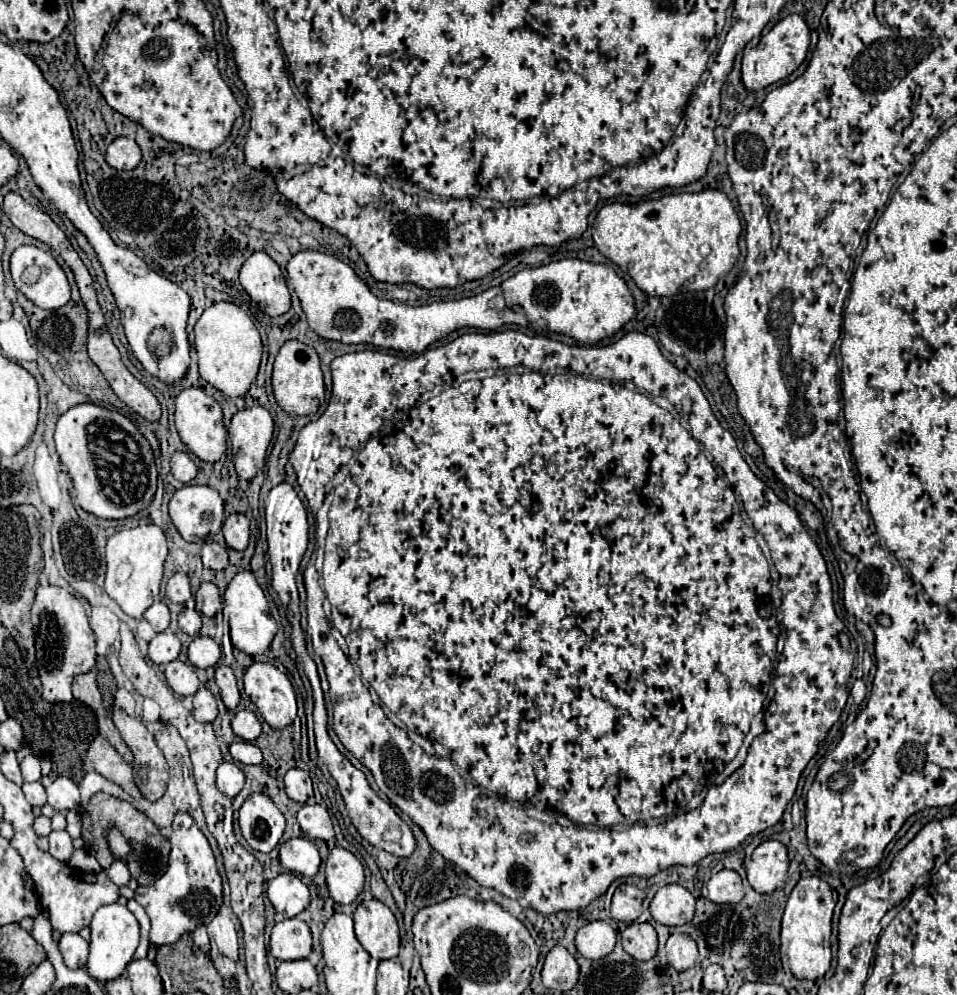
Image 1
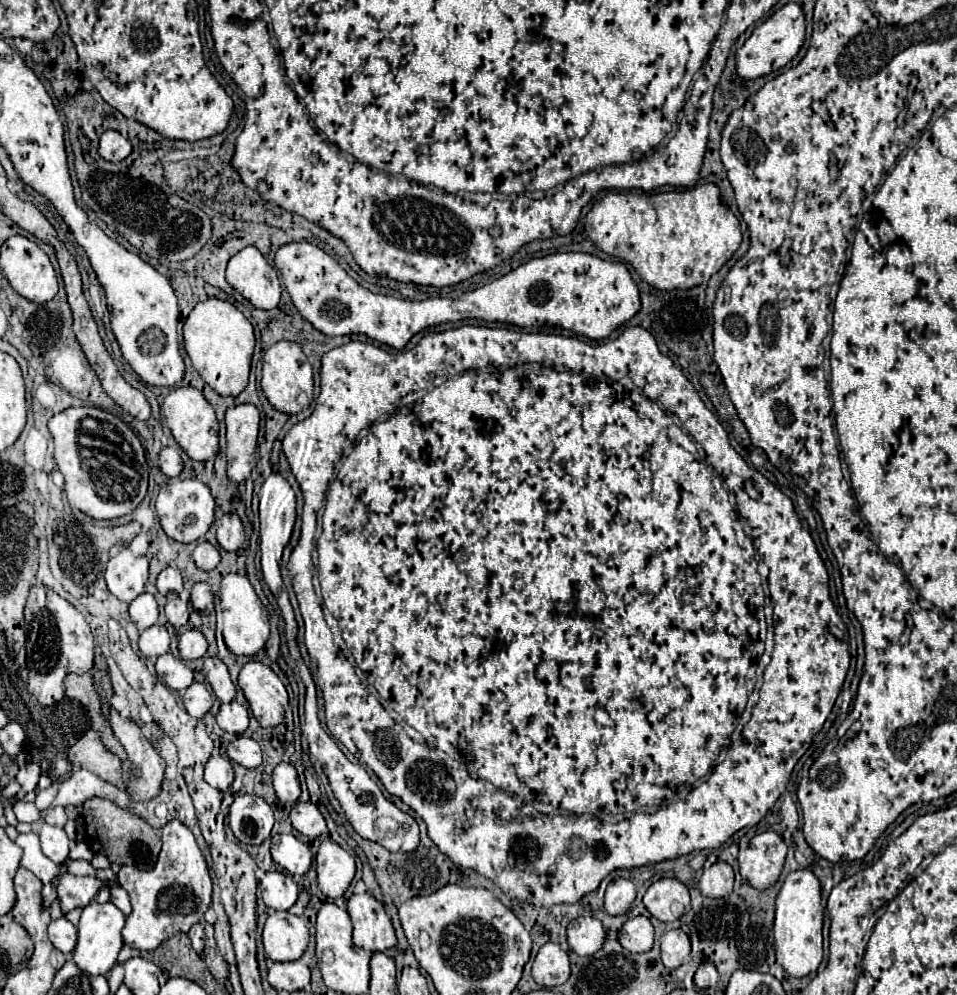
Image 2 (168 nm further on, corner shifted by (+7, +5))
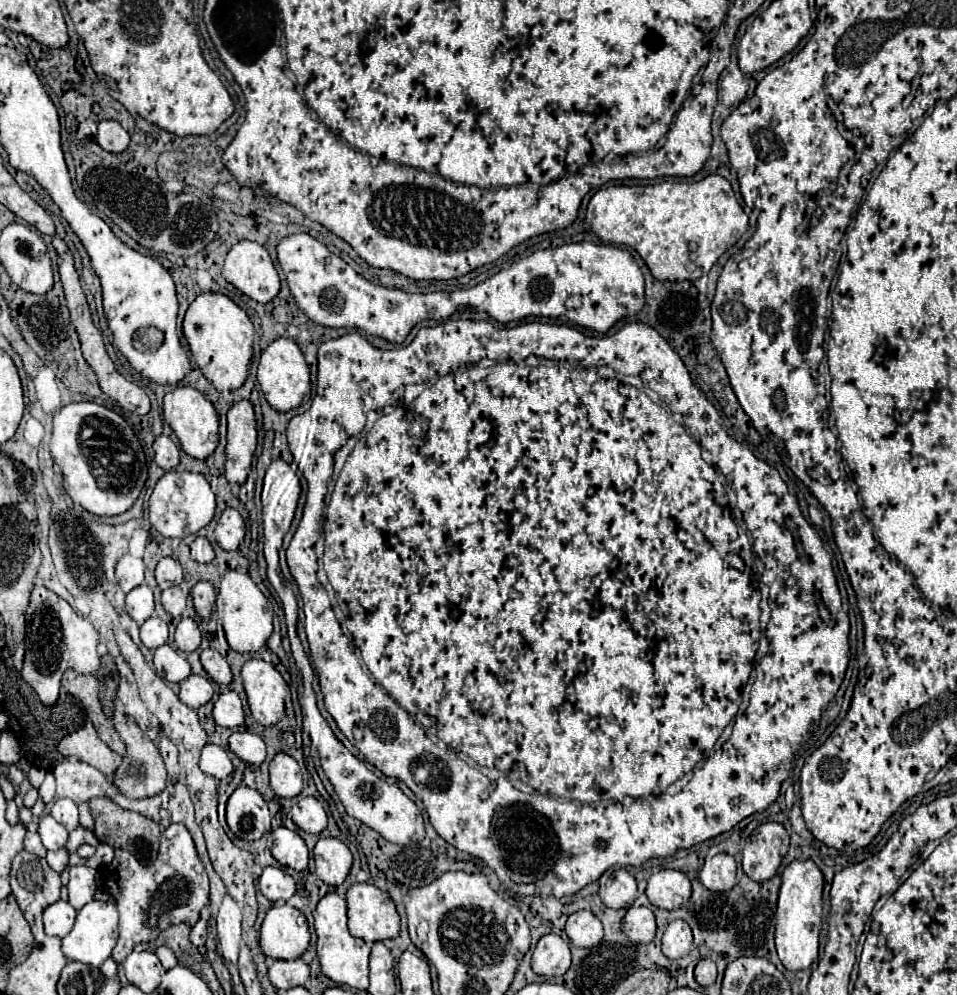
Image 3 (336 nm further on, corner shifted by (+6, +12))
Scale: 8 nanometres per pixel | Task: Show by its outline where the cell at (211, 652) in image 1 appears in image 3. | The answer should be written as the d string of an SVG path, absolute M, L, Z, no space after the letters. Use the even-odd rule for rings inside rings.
M181 618L175 630L175 644L181 652L193 652L201 644L201 632L193 618Z

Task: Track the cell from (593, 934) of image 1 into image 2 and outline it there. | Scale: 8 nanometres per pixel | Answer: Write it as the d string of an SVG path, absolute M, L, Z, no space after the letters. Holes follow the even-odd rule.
M580 917L568 925L568 943L576 955L592 955L602 949L606 931L596 917Z

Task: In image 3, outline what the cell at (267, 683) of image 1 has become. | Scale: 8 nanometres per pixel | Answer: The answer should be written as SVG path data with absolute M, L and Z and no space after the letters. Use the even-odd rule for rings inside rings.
M251 658L241 670L241 678L251 716L261 726L275 726L285 714L287 682L283 676L263 658Z

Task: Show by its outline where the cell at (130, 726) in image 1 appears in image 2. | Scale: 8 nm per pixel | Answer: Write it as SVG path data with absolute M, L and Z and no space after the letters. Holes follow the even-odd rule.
M110 709L110 725L112 725L112 731L114 731L114 737L124 745L126 749L126 761L124 761L124 785L128 787L126 791L130 793L130 797L134 801L148 801L152 797L156 797L160 793L160 785L162 785L162 779L164 779L164 759L156 753L156 749L150 745L150 741L142 735L140 727L132 721L132 719L124 719L118 715L116 709Z

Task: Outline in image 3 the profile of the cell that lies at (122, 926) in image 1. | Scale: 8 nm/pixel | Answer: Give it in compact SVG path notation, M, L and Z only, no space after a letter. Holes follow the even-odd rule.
M93 900L89 904L85 904L79 912L77 912L77 920L73 930L61 940L61 950L69 960L75 962L83 962L89 966L99 966L103 964L109 956L111 950L117 944L117 918L119 912L115 908L115 904L111 902L101 902L101 900Z

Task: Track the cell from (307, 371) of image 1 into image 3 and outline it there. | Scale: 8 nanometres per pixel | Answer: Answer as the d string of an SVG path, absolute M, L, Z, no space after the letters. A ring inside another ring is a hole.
M279 338L263 350L259 368L257 368L257 382L259 382L267 402L271 404L271 408L277 412L289 412L289 410L297 408L303 402L303 398L311 392L309 366L303 358L303 352L291 338Z

